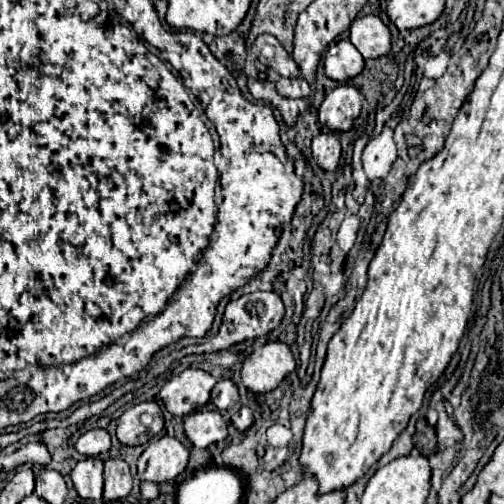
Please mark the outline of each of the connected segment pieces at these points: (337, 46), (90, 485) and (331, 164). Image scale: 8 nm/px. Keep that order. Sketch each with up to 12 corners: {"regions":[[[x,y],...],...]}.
{"regions":[[[334,41],[326,75],[338,83],[356,77],[364,59],[350,41]],[[102,459],[78,461],[70,479],[82,499],[100,501]],[[334,133],[312,139],[312,157],[324,171],[340,161],[340,141]]]}

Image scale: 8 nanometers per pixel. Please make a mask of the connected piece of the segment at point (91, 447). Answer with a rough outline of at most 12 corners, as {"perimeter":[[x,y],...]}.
{"perimeter":[[92,429],[76,441],[80,455],[100,455],[110,449],[110,435]]}

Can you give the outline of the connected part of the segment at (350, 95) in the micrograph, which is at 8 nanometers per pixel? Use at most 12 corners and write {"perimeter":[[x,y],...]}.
{"perimeter":[[350,85],[332,89],[318,109],[321,125],[348,131],[362,95]]}

